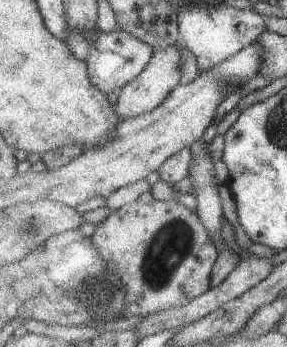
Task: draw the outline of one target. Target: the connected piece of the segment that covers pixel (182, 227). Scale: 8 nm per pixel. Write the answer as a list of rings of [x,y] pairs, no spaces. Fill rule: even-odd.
[[[161,201],[142,204],[132,202],[126,206],[113,210],[108,219],[101,222],[92,237],[93,242],[105,258],[107,267],[116,276],[119,276],[125,285],[126,304],[123,316],[136,318],[181,307],[192,302],[211,289],[210,278],[212,268],[218,258],[216,241],[207,231],[201,218],[195,210],[176,201]]]

